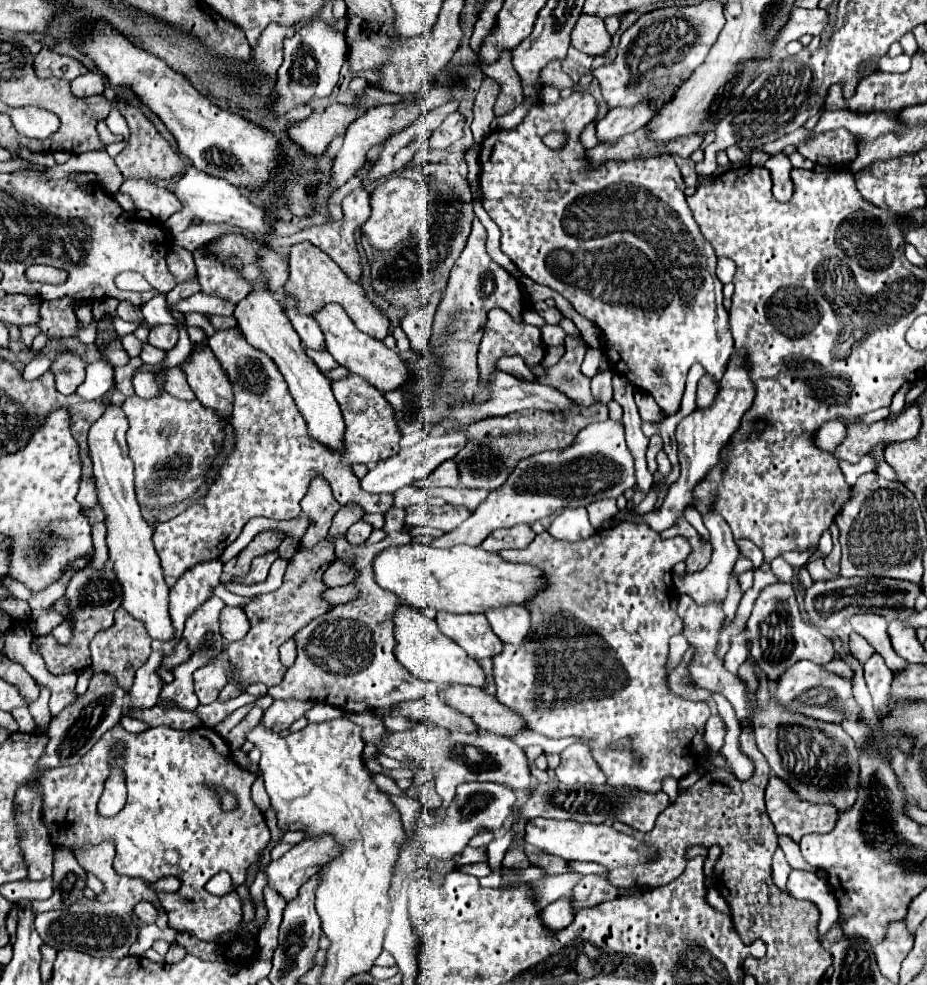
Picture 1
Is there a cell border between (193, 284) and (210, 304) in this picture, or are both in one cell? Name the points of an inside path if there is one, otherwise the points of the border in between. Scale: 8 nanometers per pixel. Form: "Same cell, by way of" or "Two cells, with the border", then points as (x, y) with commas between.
Two cells, with the border (168, 303), (176, 304), (176, 302), (180, 302), (180, 300), (189, 298), (192, 294), (197, 294), (201, 291)

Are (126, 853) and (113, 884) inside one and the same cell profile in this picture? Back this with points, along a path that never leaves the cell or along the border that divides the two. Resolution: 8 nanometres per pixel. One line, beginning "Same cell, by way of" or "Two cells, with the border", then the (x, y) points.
Two cells, with the border (88, 844), (99, 844), (104, 840), (113, 841), (116, 847), (113, 867), (118, 874), (142, 878), (148, 884), (155, 884), (158, 881)

